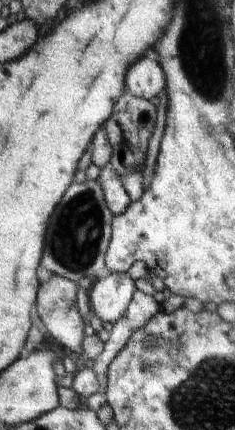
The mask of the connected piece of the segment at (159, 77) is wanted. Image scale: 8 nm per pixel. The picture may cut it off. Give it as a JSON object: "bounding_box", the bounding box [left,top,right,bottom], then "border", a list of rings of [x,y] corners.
{"bounding_box":[125,59,165,99],"border":[[[140,59],[136,67],[130,69],[125,89],[137,98],[152,99],[165,91],[165,75],[161,65],[152,59]]]}

